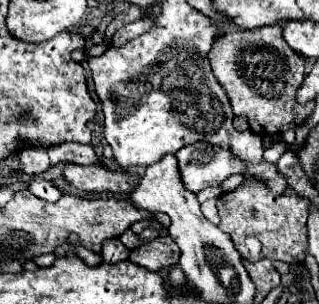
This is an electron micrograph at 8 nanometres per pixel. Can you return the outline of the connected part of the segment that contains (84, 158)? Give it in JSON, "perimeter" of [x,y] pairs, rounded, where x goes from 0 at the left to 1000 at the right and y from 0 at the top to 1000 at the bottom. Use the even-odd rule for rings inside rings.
{"perimeter":[[[210,467],[147,493],[160,543],[226,533],[245,543],[320,536],[301,516],[285,477]]]}

